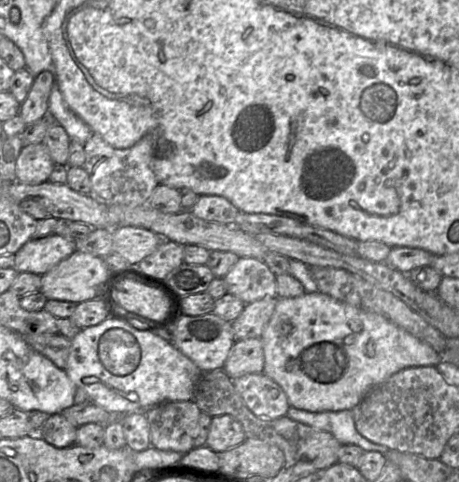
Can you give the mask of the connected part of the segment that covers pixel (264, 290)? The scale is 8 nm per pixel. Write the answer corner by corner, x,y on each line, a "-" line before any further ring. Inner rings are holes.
239,257
223,279
227,293
245,304
265,297
277,297
276,276
261,259

